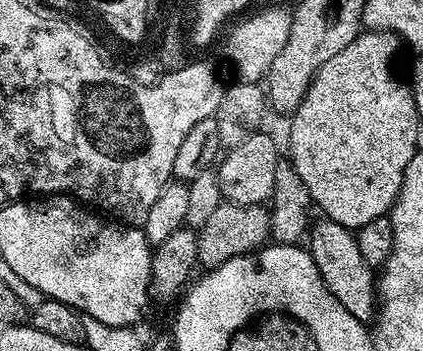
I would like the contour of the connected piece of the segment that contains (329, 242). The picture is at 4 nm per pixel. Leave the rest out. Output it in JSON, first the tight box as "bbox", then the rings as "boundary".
{"bbox":[307,219,377,323],"boundary":[[[328,219],[314,220],[307,233],[307,248],[315,259],[315,267],[325,274],[325,286],[355,319],[369,323],[374,320],[377,304],[377,286],[374,270],[363,259],[356,236],[339,223]]]}

